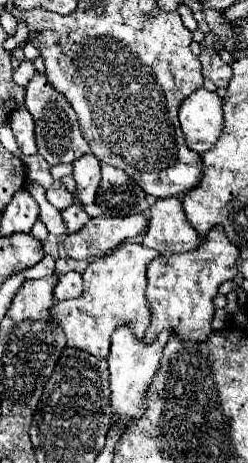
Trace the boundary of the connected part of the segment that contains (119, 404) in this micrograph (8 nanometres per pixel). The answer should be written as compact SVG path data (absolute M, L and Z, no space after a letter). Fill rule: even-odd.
M119 325L111 337L111 351L107 355L109 363L109 381L111 381L111 403L113 403L113 423L119 419L127 419L127 425L133 417L143 413L143 393L147 391L155 371L159 369L159 361L163 355L163 347L171 335L171 329L165 329L155 337L155 341L145 343L143 339L135 337L129 325Z

